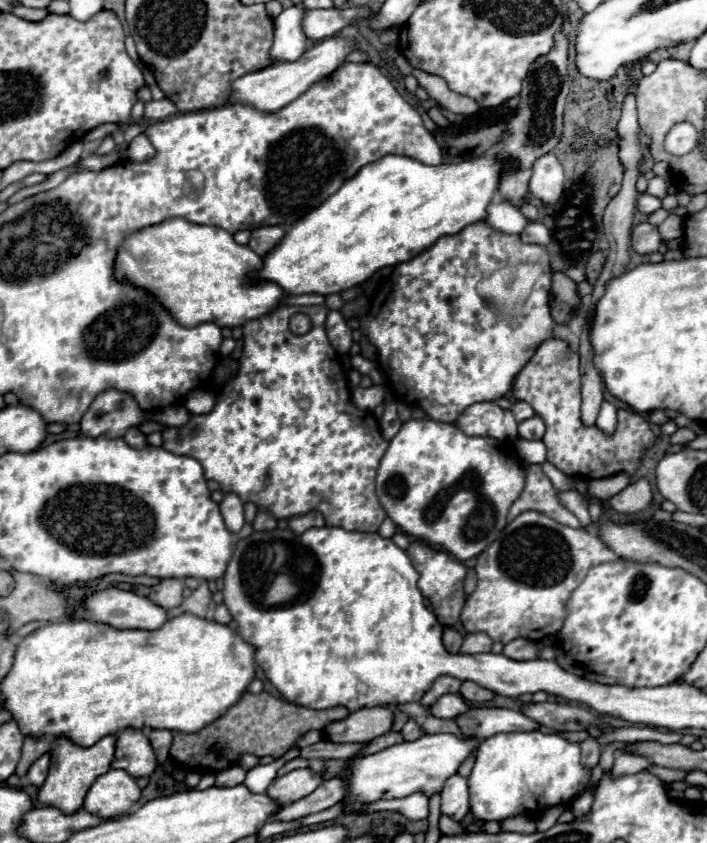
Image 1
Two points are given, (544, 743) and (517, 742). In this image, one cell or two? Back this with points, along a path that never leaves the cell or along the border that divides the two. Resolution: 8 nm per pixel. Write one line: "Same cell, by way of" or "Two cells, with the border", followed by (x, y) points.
Same cell, by way of (532, 751)

